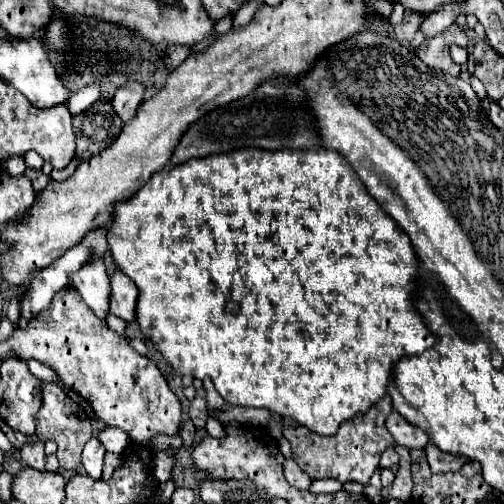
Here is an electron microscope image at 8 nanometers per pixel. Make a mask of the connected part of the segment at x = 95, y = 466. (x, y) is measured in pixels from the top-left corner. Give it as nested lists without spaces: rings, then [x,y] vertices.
[[[94,436],[88,440],[88,444],[84,446],[82,452],[82,466],[86,470],[86,474],[94,480],[98,480],[102,476],[102,464],[104,464],[104,446],[100,444],[100,440]]]

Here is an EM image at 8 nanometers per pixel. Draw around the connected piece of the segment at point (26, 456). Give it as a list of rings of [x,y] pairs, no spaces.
[[[36,440],[36,442],[28,442],[22,446],[20,450],[20,458],[36,470],[44,470],[44,442]]]

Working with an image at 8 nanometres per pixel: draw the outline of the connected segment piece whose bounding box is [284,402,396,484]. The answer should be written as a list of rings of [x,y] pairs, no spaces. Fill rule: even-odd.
[[[382,402],[370,410],[366,416],[358,416],[350,422],[344,422],[338,430],[336,436],[320,436],[310,432],[306,426],[300,426],[296,420],[284,420],[284,436],[292,444],[292,458],[296,464],[312,478],[336,478],[338,482],[358,482],[358,484],[368,484],[370,476],[378,468],[380,454],[388,450],[390,446],[394,448],[396,442],[392,434],[388,434],[384,422],[388,416],[388,406],[382,406]]]

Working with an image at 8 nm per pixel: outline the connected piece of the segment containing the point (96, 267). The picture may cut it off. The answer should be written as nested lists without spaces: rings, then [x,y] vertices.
[[[92,262],[92,266],[84,266],[84,270],[72,274],[70,286],[80,292],[86,306],[104,322],[106,316],[110,314],[108,302],[112,292],[104,262]]]

